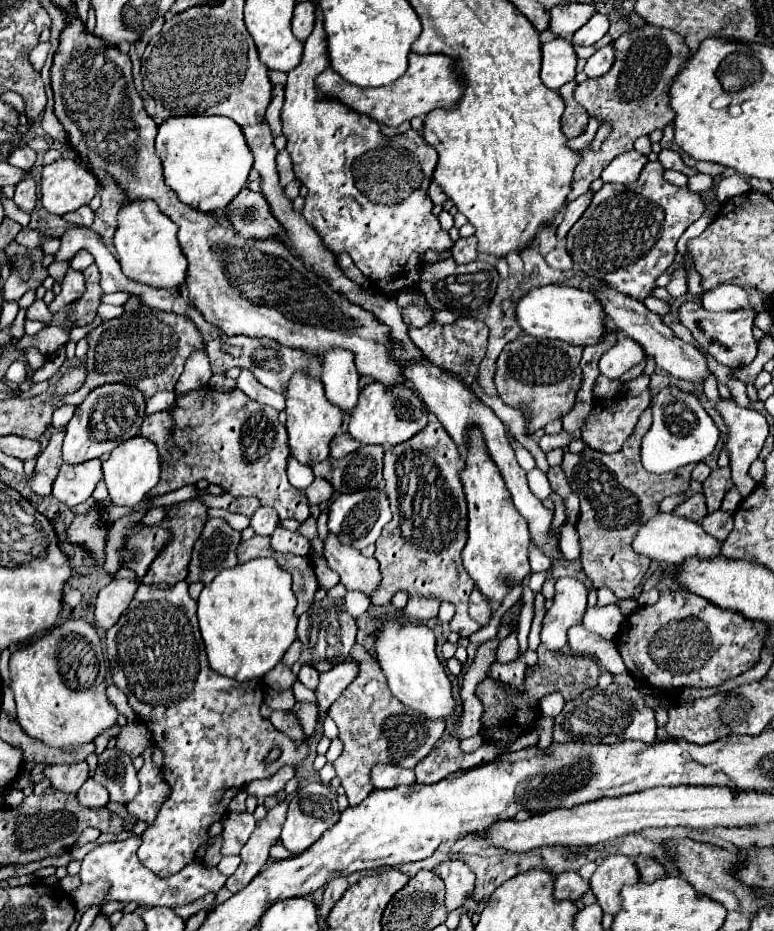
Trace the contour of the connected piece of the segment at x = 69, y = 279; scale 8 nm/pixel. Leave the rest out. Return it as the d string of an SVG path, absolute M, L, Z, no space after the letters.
M72 267L66 271L64 275L64 281L62 281L62 291L54 297L54 301L48 305L48 309L54 313L54 311L60 311L64 309L66 305L70 305L72 301L80 299L86 291L86 285L84 285L84 275L80 271L74 271Z

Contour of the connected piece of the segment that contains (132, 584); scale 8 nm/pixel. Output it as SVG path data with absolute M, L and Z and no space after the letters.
M114 579L112 583L108 583L98 593L96 599L96 611L94 611L96 625L102 629L110 629L110 625L114 625L124 613L124 607L128 607L128 603L132 601L136 587L138 581L130 581L130 579Z

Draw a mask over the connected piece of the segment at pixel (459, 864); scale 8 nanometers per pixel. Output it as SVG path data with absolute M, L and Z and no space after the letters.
M448 859L442 861L434 871L442 877L446 885L446 901L444 901L446 909L452 911L466 905L468 891L474 889L474 881L476 881L472 869L462 859Z

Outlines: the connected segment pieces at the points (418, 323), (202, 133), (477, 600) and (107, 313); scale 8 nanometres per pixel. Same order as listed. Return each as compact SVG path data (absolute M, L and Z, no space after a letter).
M422 297L422 303L410 305L408 311L402 311L402 315L404 315L404 321L414 327L422 327L424 323L432 321L432 313L428 309L428 303L424 303L424 297Z
M182 115L158 125L156 155L164 165L168 187L178 199L196 211L216 211L230 203L246 185L252 169L252 153L238 123L228 117Z
M472 591L470 601L468 601L468 615L472 615L472 619L478 621L480 625L488 625L490 605L488 605L488 599L484 599L484 595L480 595L480 591Z
M100 304L97 314L105 321L119 317L124 313L124 308L121 306L113 306L108 304Z

